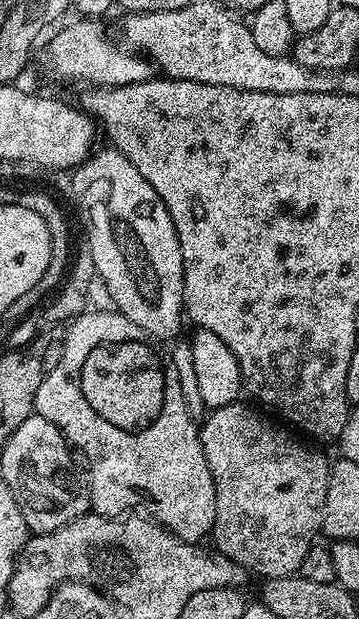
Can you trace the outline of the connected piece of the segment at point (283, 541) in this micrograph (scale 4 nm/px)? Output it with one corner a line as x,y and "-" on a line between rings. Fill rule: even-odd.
238,400
227,404
223,408
215,408
209,410
204,415
203,421
199,426
201,436
201,447
205,453
207,460
207,468
211,468
211,476
215,484
215,524
213,525
213,533
211,535
212,545
223,556
227,556
231,560
235,560
235,564
243,564
243,568
248,570
250,575
261,577
261,580
270,578
287,578
296,575
300,571
303,564
303,556
309,551
310,546
318,541
319,535
322,533
321,525
323,524
323,512
327,504
327,484
329,483
329,467
330,459
325,459
317,450
312,450
309,446
304,446
300,442
300,437
292,438
288,434
288,429
280,430
275,423
269,418
264,418
260,414
260,409
252,410
249,406
244,406
244,401

